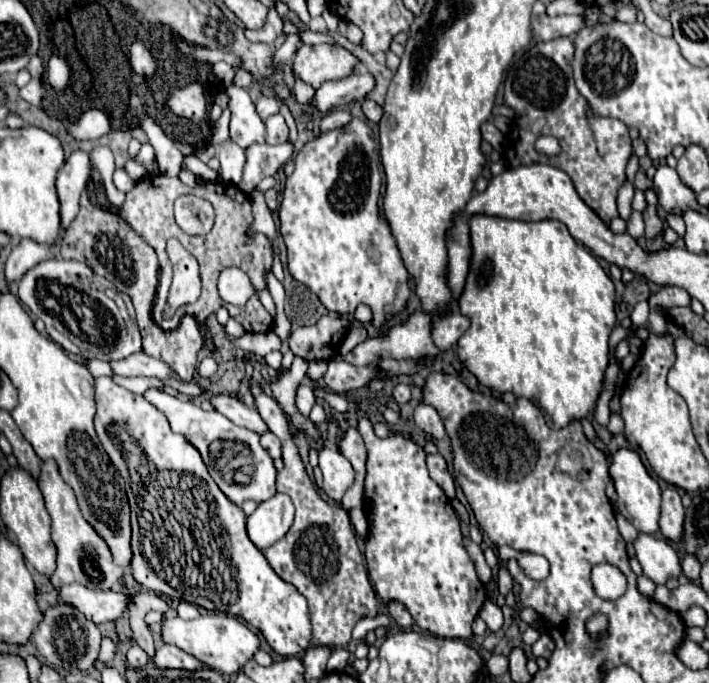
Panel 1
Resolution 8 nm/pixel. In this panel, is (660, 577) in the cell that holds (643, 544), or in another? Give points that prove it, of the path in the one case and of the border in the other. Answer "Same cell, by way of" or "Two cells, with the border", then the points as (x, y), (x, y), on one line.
Same cell, by way of (648, 561)

